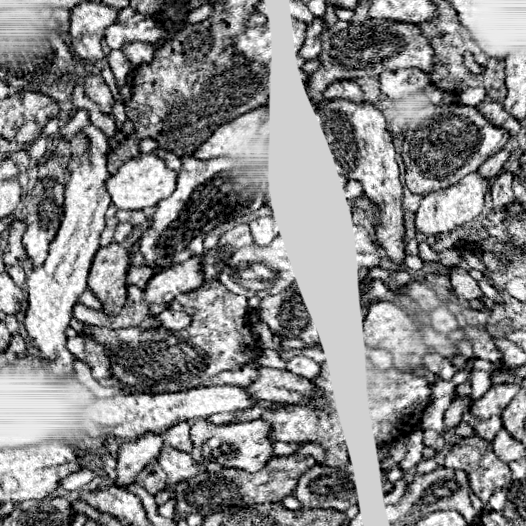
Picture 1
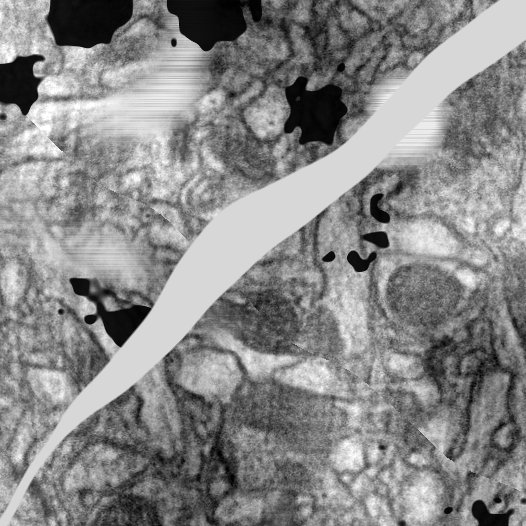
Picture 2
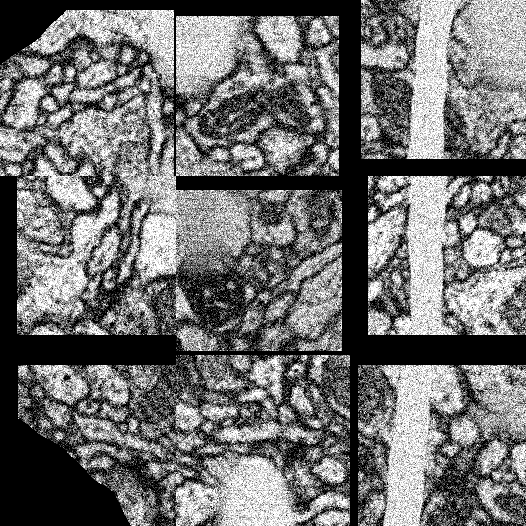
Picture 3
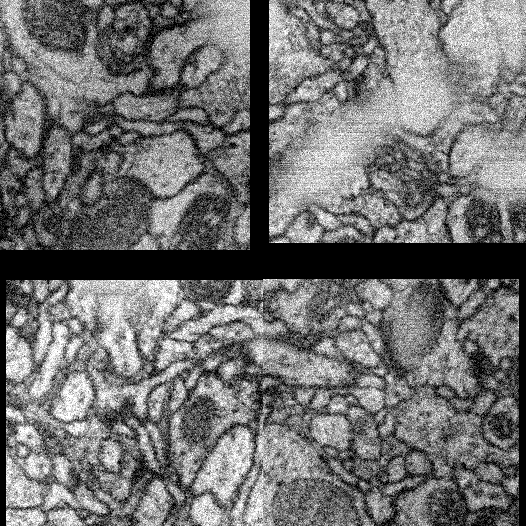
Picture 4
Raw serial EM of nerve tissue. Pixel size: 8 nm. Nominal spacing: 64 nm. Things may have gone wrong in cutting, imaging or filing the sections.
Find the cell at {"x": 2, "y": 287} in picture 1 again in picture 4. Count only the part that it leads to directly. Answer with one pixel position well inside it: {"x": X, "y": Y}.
{"x": 345, "y": 15}

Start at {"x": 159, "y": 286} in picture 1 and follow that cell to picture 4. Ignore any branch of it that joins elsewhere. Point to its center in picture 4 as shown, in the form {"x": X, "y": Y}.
{"x": 275, "y": 214}

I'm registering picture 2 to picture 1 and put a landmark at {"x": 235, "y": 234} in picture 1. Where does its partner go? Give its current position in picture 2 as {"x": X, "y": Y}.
{"x": 254, "y": 278}

